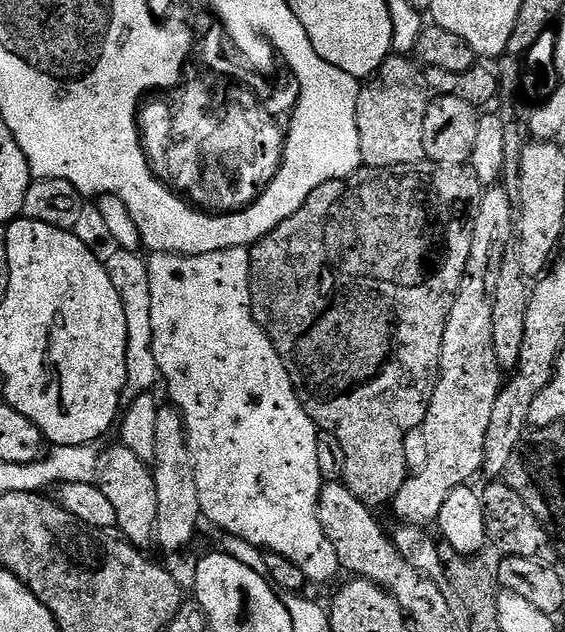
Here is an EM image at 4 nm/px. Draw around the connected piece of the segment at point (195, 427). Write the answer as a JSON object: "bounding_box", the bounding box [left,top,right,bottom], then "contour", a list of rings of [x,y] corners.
{"bounding_box":[104,248,340,581],"contour":[[[229,248],[199,256],[156,252],[149,257],[150,265],[140,257],[138,252],[114,250],[104,260],[108,278],[124,302],[124,318],[128,318],[125,395],[133,398],[153,393],[159,368],[166,375],[169,403],[177,408],[186,428],[203,517],[261,550],[288,558],[304,570],[307,581],[332,579],[340,565],[318,517],[318,495],[324,483],[316,462],[320,429],[302,408],[276,346],[252,314],[249,251]]]}

